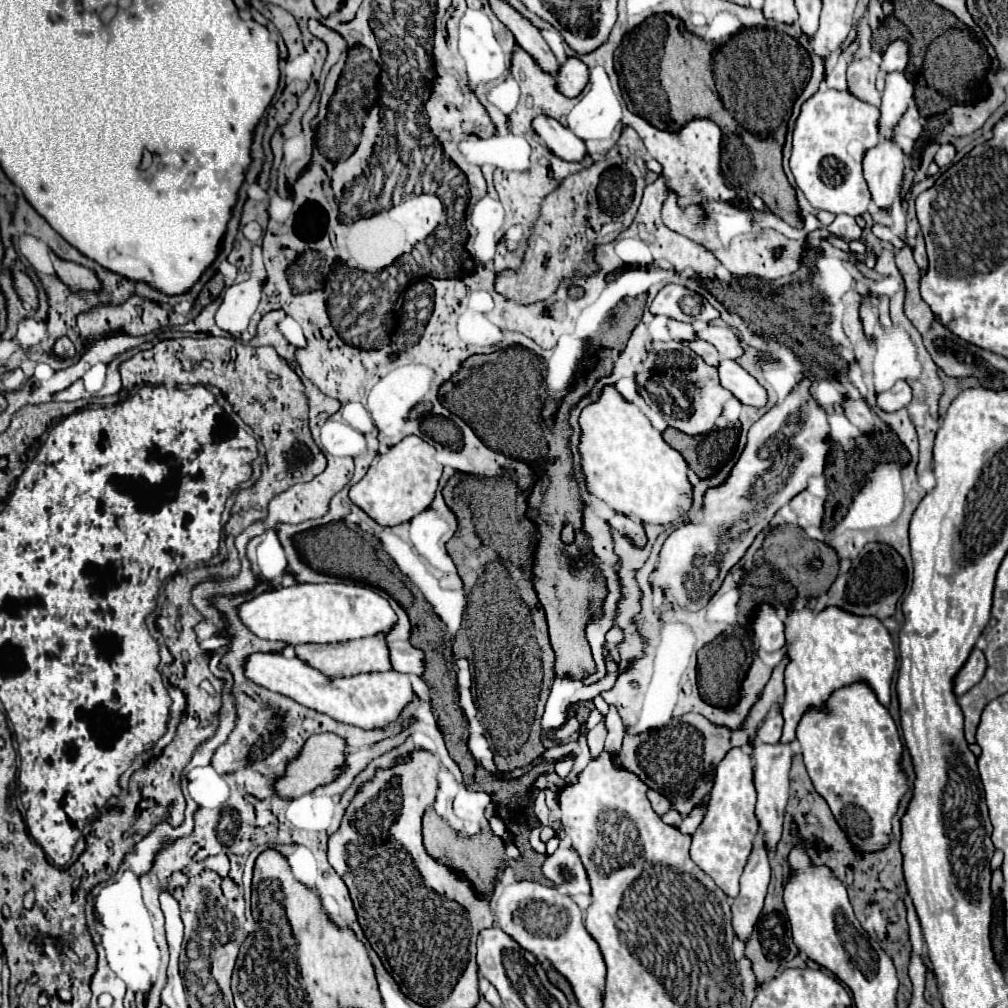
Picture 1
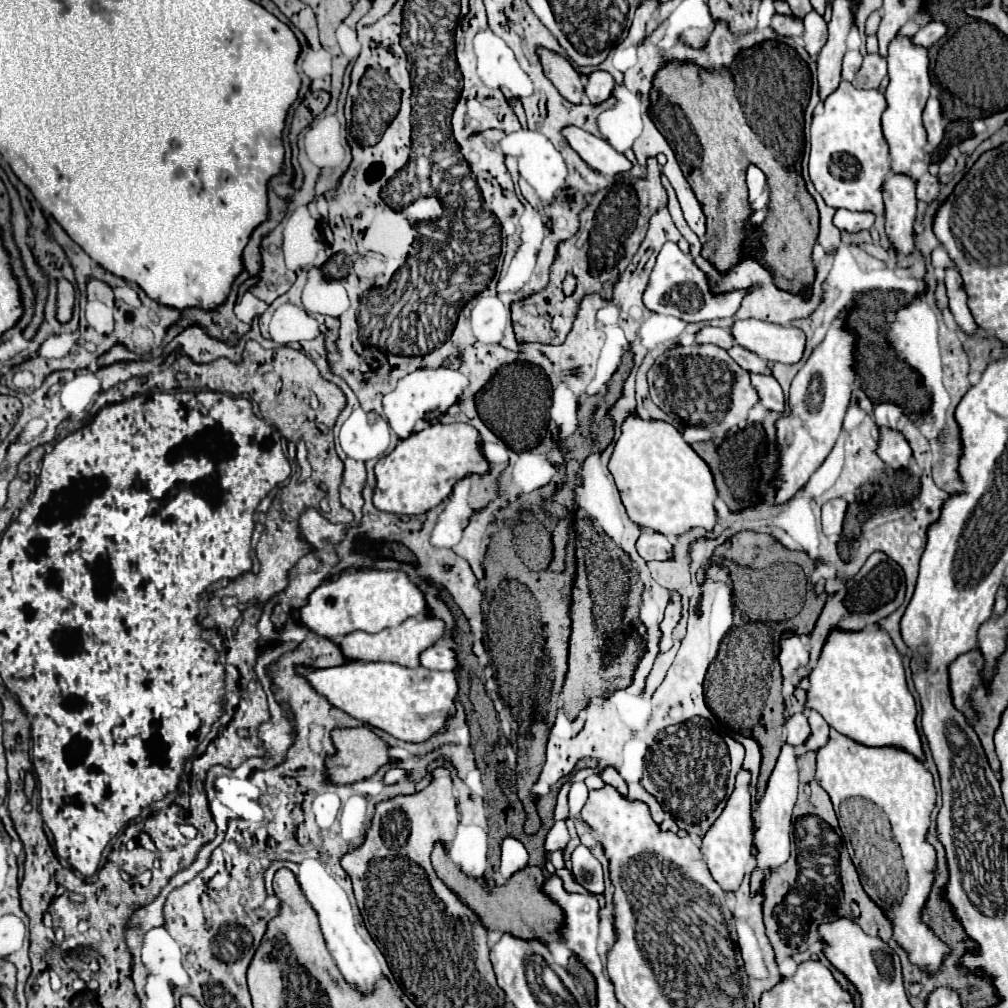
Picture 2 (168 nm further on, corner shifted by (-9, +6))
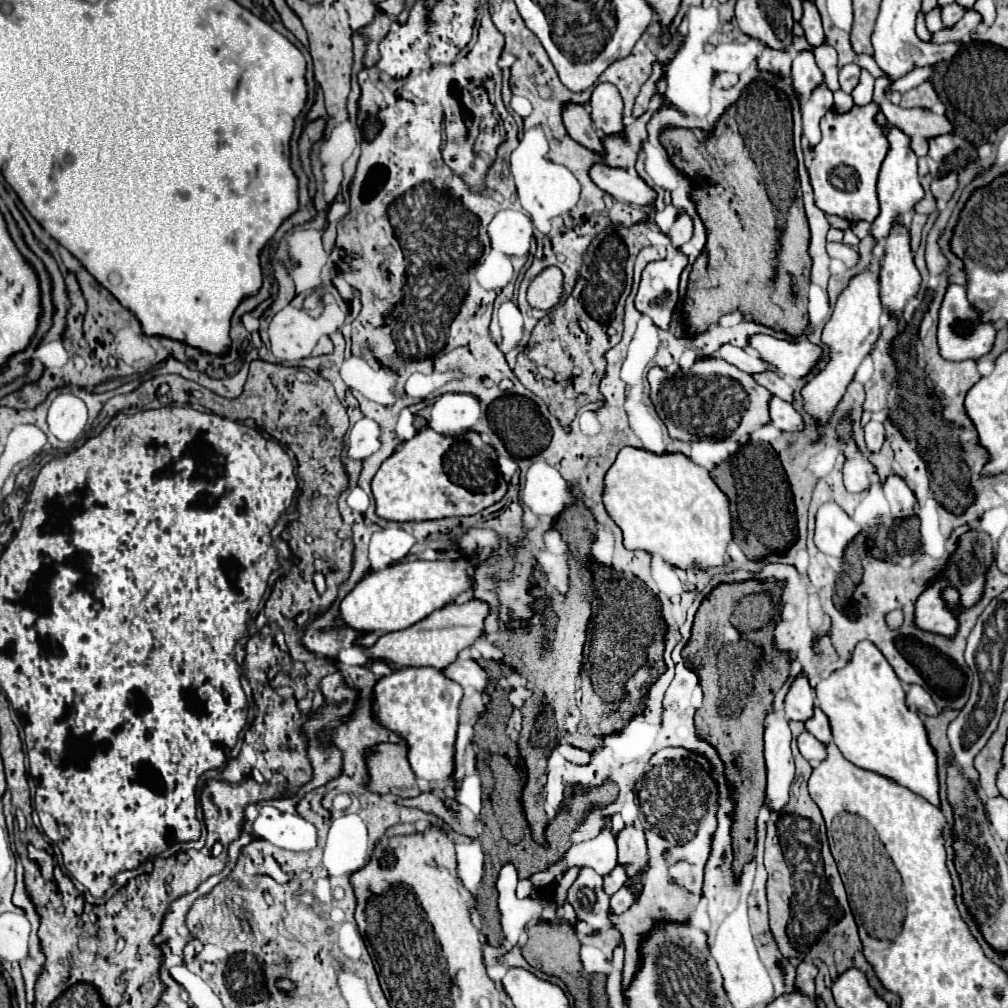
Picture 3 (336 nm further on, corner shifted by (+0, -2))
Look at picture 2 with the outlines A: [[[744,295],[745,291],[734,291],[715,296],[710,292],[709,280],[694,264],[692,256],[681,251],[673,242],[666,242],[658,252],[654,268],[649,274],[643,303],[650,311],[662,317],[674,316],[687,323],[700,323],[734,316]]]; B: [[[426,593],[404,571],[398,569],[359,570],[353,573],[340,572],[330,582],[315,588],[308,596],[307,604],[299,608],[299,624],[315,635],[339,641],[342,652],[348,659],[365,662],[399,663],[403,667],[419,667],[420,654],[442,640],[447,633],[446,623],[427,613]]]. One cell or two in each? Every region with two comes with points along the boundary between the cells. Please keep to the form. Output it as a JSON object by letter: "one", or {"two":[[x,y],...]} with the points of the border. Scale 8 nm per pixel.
{"A":"one","B":{"two":[[426,613],[409,616],[396,626],[387,626],[376,632],[353,630],[339,641]]}}

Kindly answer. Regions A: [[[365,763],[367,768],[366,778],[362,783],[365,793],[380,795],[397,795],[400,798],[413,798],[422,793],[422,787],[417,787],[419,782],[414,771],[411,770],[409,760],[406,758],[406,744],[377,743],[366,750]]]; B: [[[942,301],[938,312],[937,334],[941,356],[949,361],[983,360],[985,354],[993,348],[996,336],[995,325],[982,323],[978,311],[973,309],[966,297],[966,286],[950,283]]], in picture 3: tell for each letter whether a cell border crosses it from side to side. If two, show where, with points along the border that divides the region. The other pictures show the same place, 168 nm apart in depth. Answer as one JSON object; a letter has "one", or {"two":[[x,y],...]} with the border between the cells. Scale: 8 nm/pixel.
{"A":"one","B":"one"}

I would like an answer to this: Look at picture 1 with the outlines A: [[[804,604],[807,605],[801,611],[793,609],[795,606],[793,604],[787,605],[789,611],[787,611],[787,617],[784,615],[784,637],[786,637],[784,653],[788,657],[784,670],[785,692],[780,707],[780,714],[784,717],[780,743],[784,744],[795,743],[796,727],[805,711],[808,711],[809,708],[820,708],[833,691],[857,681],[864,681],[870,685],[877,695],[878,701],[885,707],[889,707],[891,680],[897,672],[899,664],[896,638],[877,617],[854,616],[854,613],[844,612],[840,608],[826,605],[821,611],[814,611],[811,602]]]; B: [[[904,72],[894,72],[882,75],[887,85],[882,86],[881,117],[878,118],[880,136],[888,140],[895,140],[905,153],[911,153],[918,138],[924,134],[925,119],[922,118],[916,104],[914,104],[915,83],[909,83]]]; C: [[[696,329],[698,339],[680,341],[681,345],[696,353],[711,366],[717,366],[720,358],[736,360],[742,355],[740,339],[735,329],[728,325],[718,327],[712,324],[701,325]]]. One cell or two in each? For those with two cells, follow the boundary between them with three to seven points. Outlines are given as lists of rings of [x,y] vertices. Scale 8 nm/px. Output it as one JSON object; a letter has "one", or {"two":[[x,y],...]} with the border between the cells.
{"A":"one","B":{"two":[[912,103],[905,109],[895,124],[893,138]]},"C":{"two":[[698,339],[706,340],[718,352],[720,357]]}}

